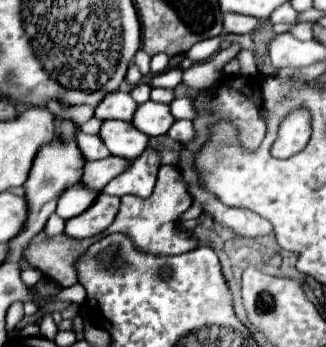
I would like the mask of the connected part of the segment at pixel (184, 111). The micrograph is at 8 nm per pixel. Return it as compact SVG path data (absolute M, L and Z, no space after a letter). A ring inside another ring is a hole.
M184 97L184 99L174 99L172 103L170 103L170 107L172 107L172 115L176 117L176 119L194 119L196 117L196 109L194 109L194 101L192 99L188 99L188 97Z

